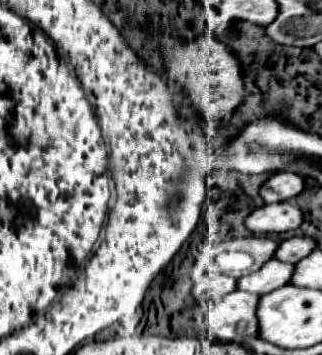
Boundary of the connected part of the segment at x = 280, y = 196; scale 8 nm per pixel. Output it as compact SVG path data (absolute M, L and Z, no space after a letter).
M281 171L271 175L263 187L261 187L261 197L265 203L277 203L277 201L287 201L297 197L305 187L305 179L297 173Z

